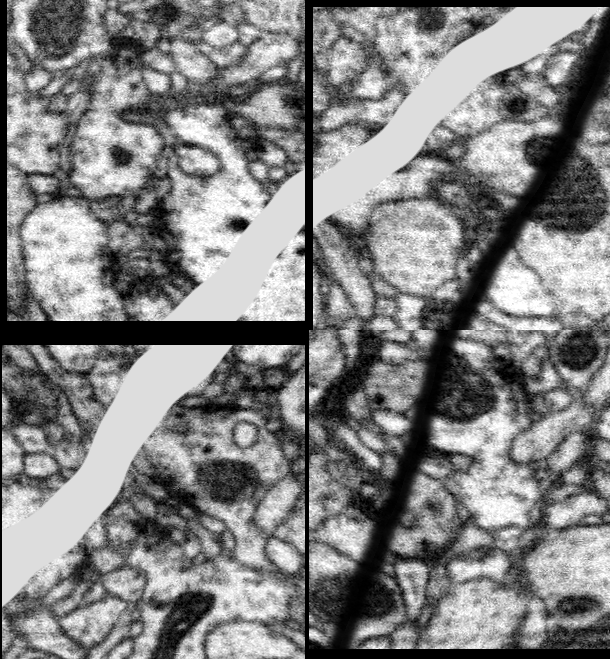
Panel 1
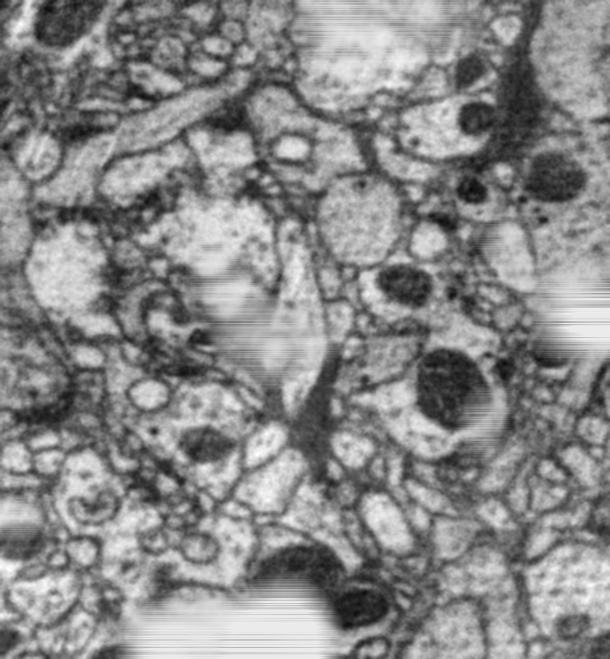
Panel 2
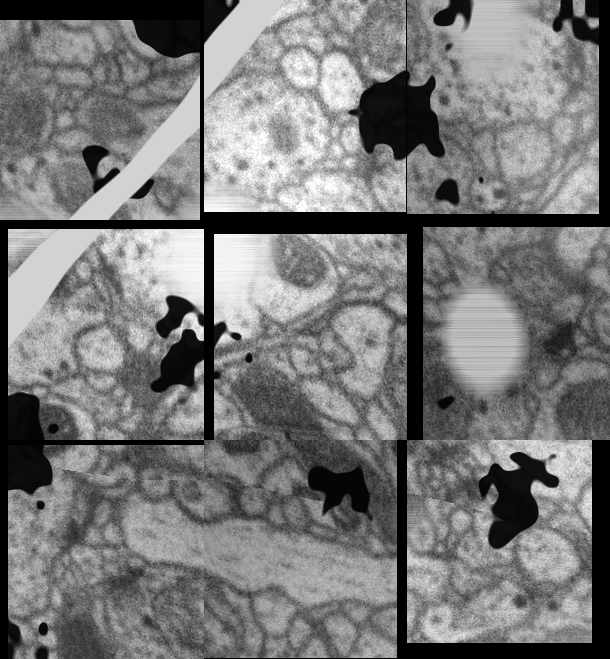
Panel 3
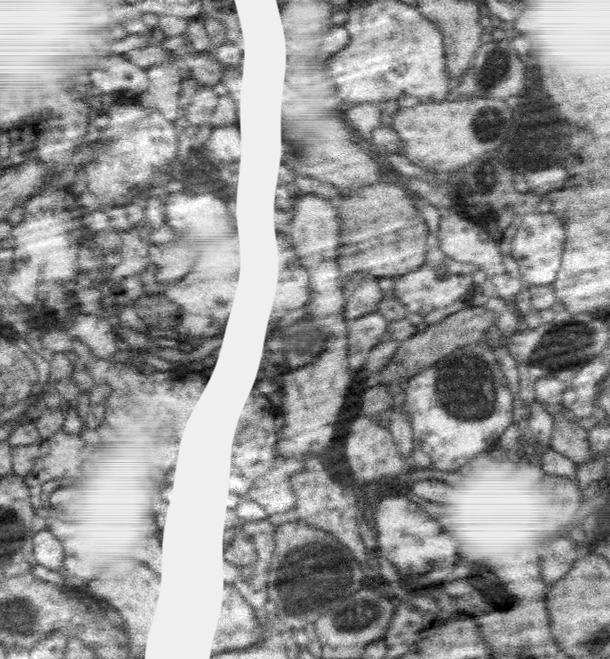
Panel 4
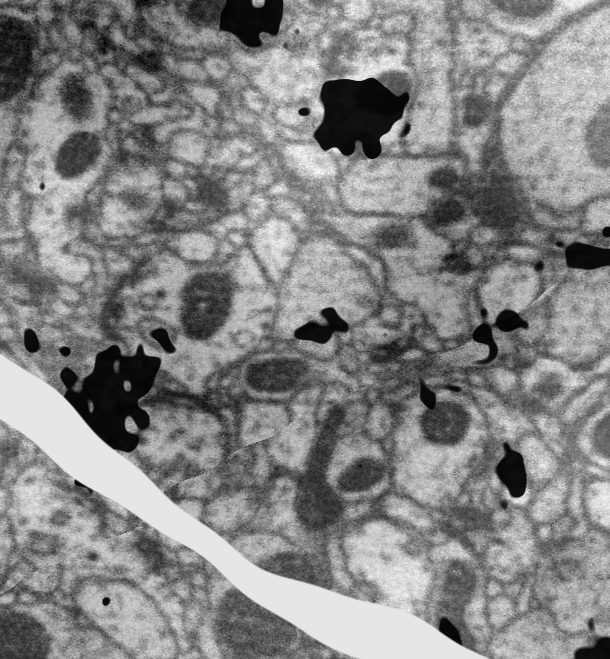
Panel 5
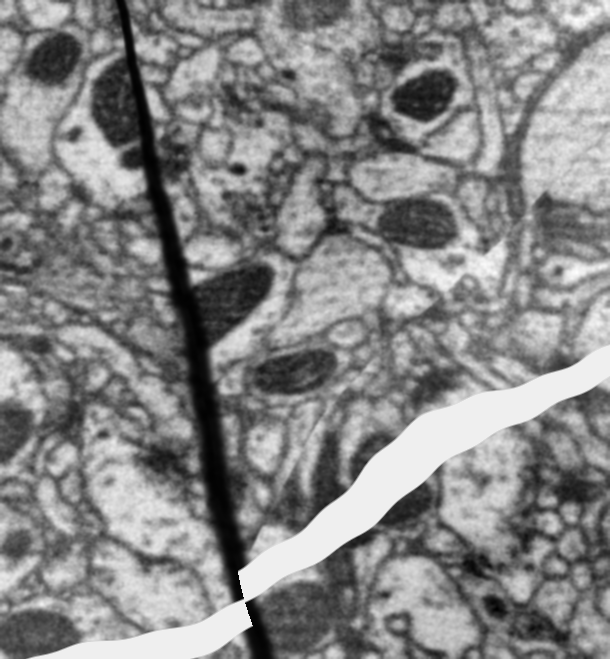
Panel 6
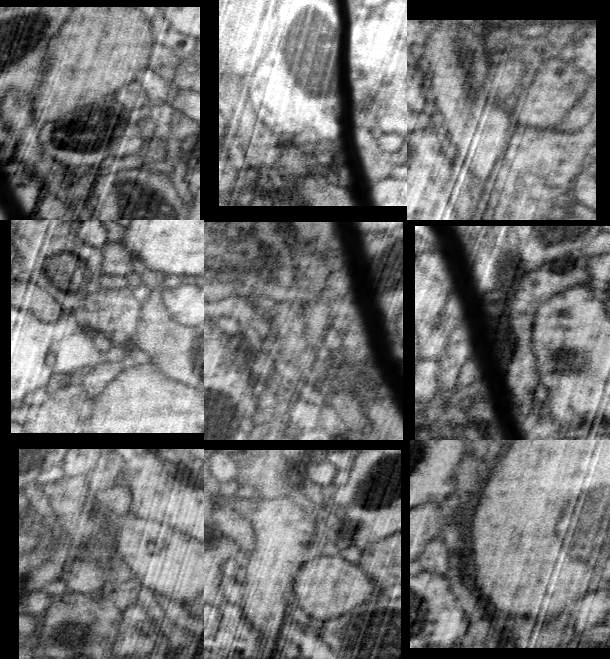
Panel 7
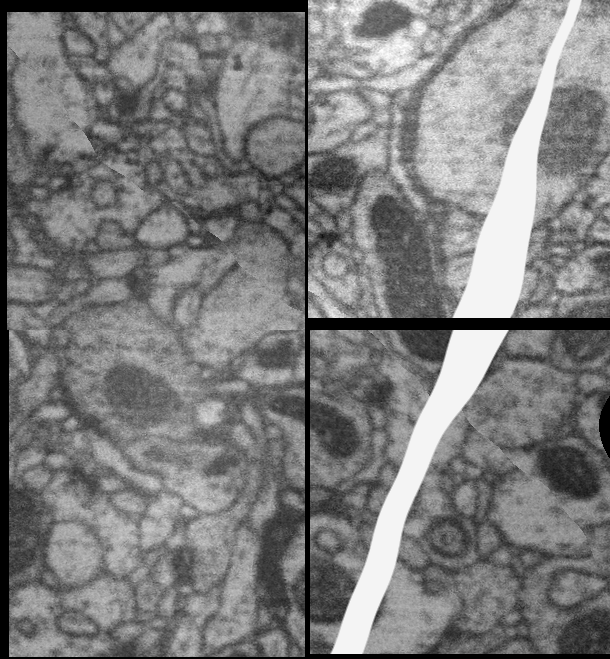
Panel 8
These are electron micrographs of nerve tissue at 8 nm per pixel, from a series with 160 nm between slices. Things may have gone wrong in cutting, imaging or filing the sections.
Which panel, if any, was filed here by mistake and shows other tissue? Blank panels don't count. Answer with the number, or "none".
3

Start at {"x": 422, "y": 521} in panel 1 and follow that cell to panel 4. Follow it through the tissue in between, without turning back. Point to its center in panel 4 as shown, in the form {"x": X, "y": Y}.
{"x": 432, "y": 490}

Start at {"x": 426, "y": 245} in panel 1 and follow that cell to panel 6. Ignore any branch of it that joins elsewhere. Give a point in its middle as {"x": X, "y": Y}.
{"x": 338, "y": 281}

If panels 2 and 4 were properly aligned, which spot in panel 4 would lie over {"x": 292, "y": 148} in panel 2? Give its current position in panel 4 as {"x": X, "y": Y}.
{"x": 313, "y": 150}

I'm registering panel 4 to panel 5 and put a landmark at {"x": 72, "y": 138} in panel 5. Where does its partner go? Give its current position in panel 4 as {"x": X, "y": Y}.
{"x": 53, "y": 114}

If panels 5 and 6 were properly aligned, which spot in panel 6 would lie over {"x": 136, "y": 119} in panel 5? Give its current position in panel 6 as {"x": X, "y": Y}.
{"x": 158, "y": 123}

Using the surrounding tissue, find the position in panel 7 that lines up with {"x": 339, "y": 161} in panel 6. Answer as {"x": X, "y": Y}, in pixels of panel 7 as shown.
{"x": 295, "y": 573}

